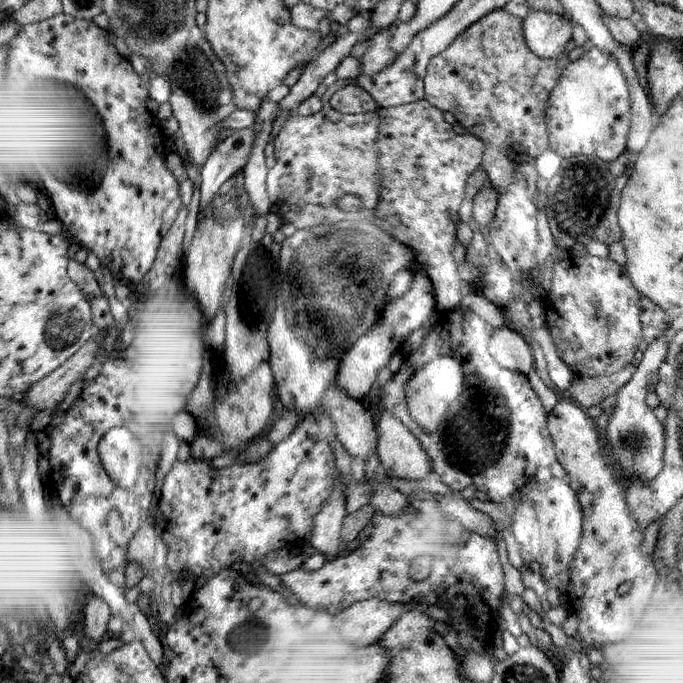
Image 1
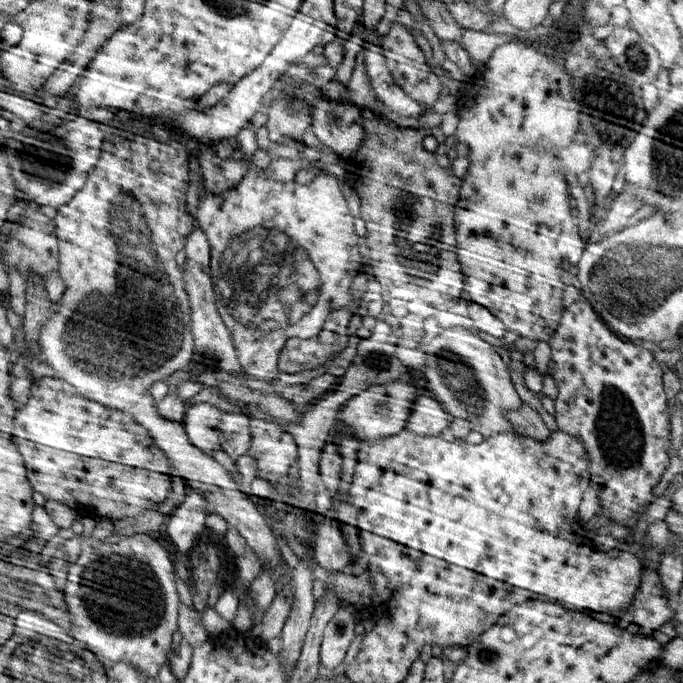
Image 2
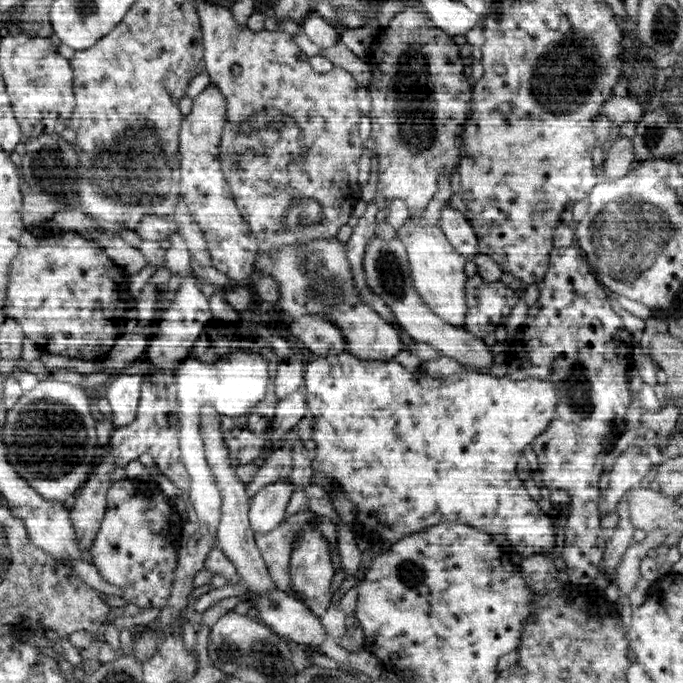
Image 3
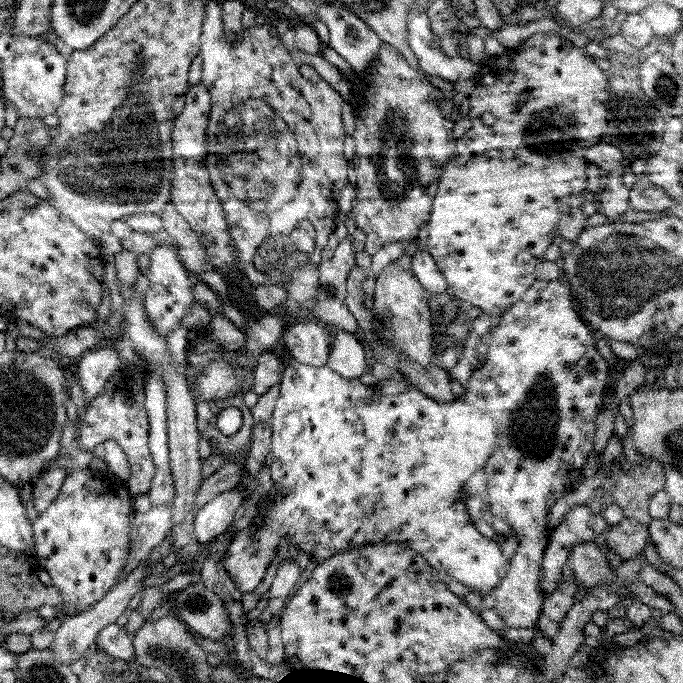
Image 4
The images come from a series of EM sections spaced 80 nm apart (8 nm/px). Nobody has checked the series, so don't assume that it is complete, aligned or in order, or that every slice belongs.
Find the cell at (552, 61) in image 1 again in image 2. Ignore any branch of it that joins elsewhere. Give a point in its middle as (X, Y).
(113, 330)

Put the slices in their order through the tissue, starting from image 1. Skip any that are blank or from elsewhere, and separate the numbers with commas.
1, 3, 4, 2

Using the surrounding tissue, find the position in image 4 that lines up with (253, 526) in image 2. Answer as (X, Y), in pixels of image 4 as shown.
(174, 394)

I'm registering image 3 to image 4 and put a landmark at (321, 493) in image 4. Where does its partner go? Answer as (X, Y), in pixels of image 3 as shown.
(372, 485)

